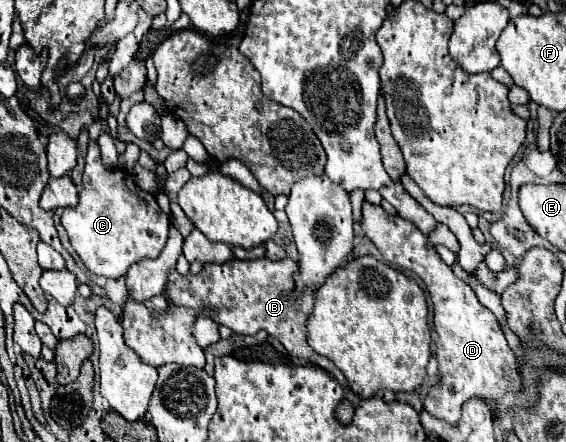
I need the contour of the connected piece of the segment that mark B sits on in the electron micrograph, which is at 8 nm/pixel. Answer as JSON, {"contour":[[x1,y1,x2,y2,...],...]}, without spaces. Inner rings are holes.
{"contour":[[267,257,253,259,253,261,239,261,231,259,227,263,215,265,205,263,199,275,179,275,177,271,171,271,171,277,167,281,165,297,169,307,185,307,193,309,193,313,201,313,205,307,211,311,211,319,219,325,229,327,233,333,239,335,255,335,257,331,265,329,271,337,275,337,293,357,305,359,321,369,325,369,333,379,337,379,345,389,347,381,343,373,325,357,315,353,305,335,305,323,309,313,313,311,314,297,311,288,303,291,295,291,293,273,299,271,297,261,283,259,283,261,271,261]]}

